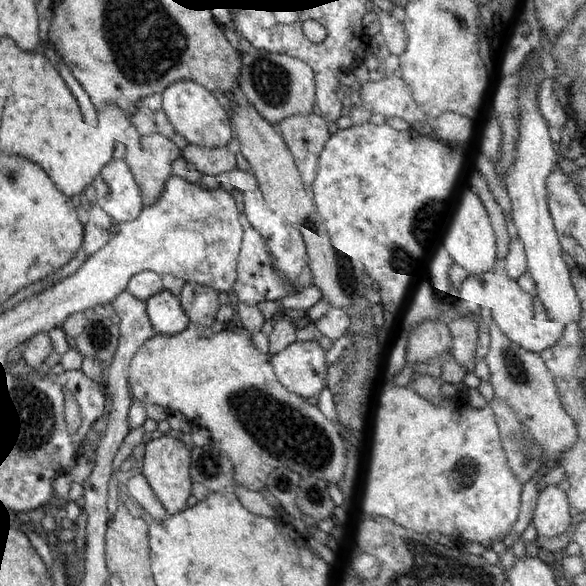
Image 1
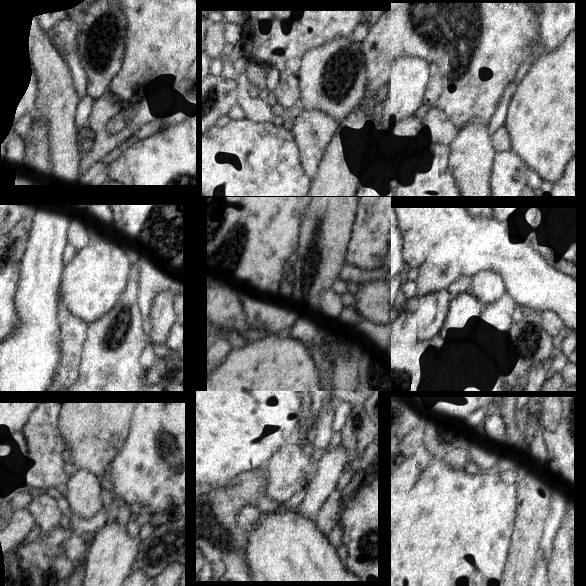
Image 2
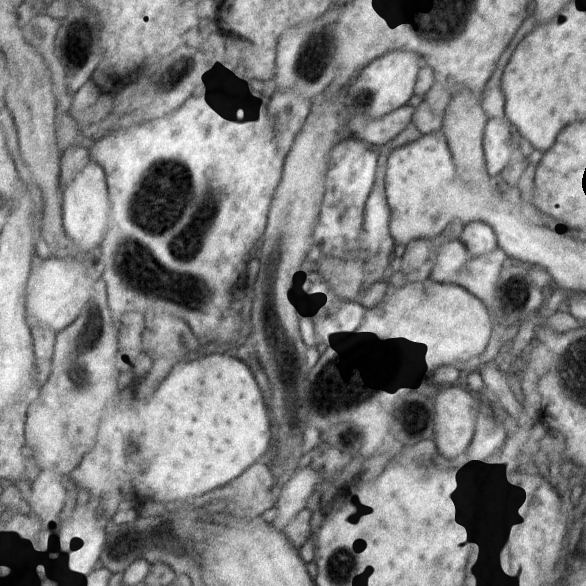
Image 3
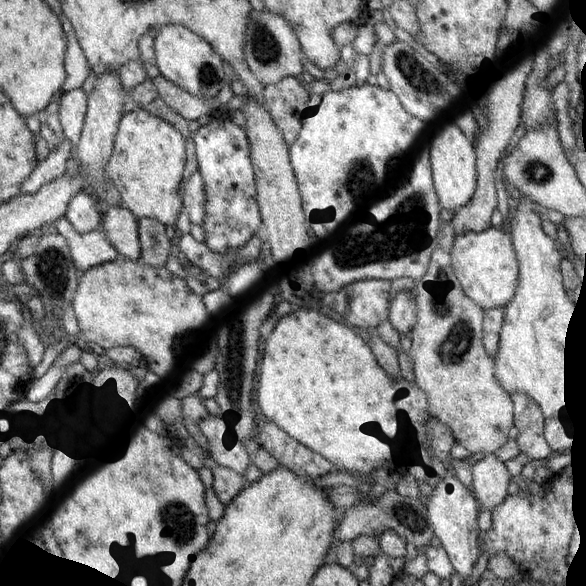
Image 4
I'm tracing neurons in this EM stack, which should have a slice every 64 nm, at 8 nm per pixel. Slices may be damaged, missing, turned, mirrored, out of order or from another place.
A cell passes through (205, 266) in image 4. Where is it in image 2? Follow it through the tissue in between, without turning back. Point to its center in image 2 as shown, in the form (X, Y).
(372, 301)

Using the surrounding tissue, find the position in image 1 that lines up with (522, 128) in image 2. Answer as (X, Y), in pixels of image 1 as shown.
(97, 143)

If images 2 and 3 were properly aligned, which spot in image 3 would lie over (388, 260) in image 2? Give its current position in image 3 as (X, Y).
(356, 243)

